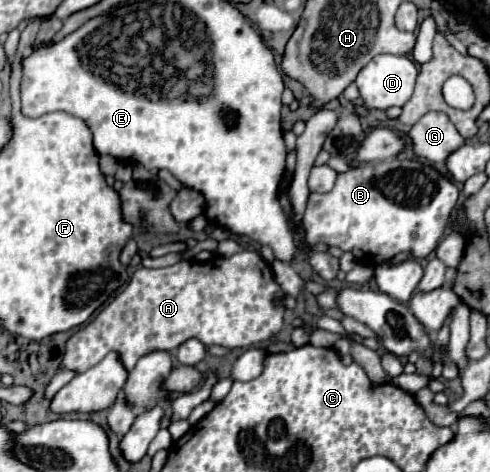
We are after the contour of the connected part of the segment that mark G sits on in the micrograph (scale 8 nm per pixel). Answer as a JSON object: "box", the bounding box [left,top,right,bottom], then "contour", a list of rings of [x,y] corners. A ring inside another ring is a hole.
{"box":[407,113,467,163],"contour":[[[425,113],[407,133],[415,153],[435,163],[445,163],[445,157],[467,143],[445,113]]]}

